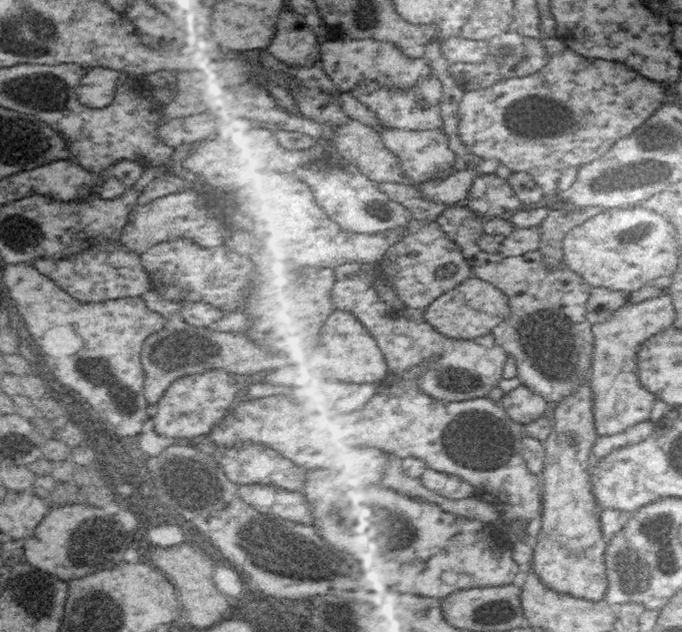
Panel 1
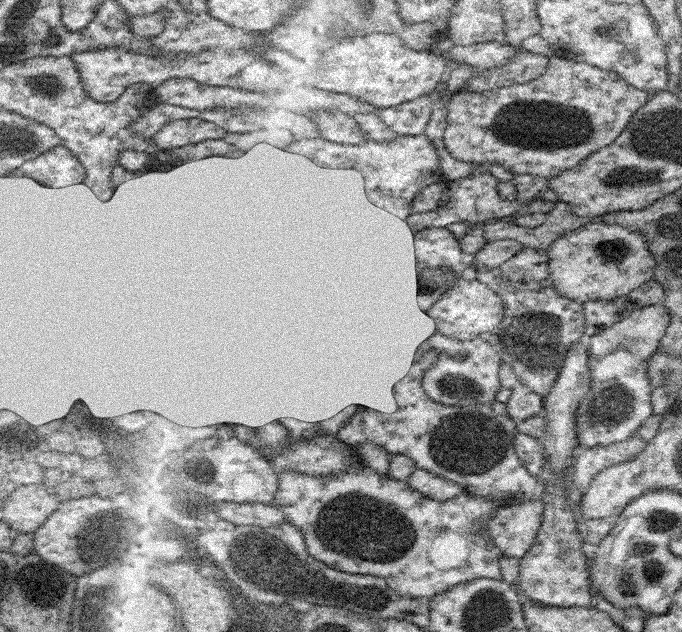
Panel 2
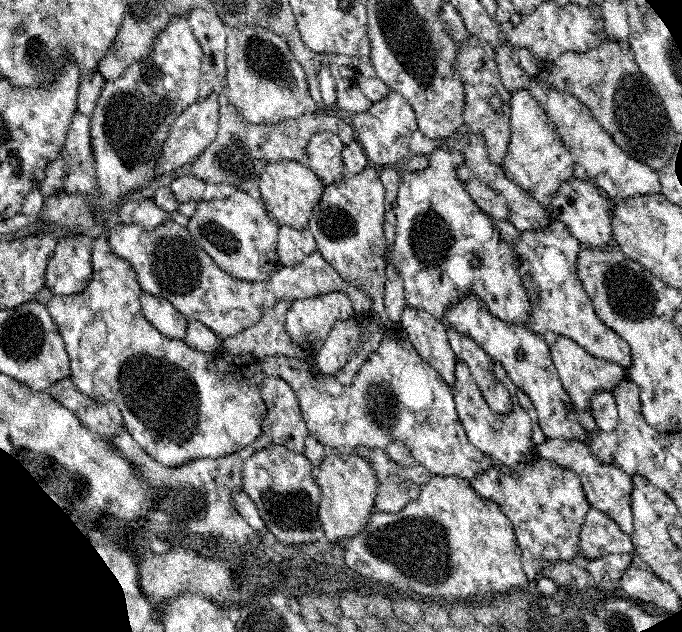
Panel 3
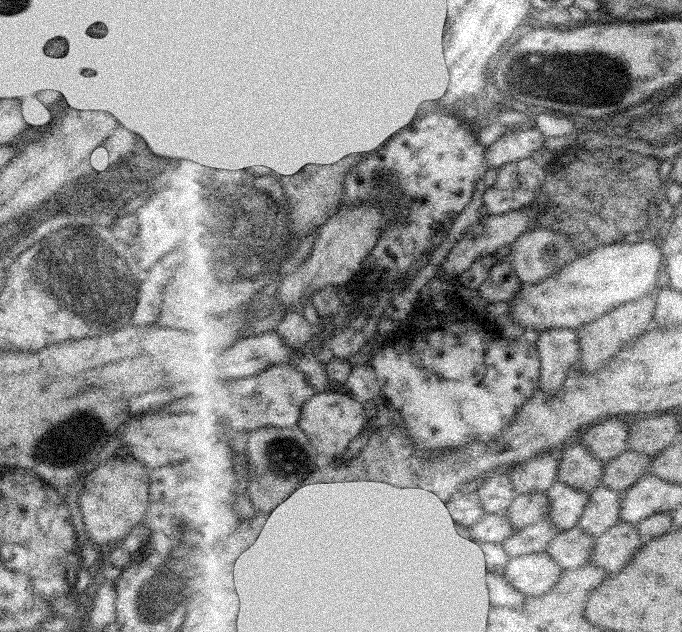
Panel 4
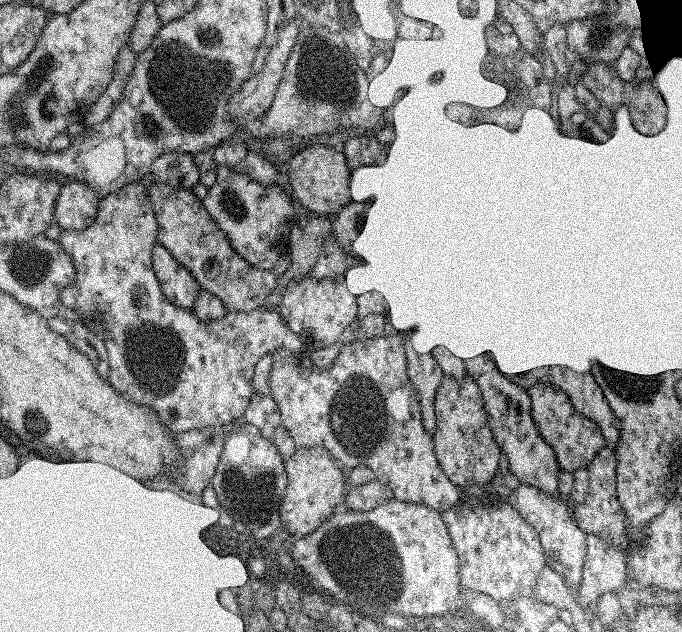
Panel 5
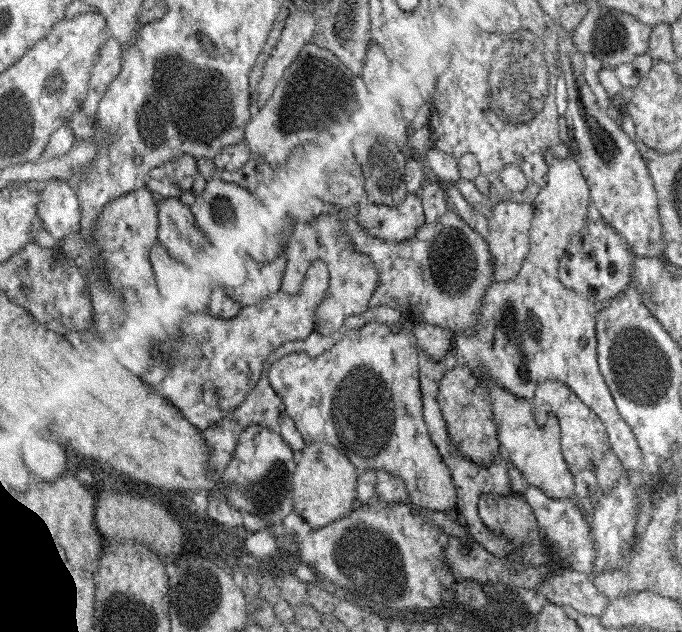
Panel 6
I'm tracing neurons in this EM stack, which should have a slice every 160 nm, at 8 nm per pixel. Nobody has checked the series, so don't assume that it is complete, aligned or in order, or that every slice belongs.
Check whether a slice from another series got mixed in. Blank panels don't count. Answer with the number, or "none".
4

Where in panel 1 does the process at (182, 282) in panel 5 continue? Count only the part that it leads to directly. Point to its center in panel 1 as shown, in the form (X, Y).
(451, 486)

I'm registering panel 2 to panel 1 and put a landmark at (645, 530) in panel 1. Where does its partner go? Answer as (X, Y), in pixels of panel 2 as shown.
(638, 534)

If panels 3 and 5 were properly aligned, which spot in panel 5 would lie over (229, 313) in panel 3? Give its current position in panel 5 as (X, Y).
(232, 287)

